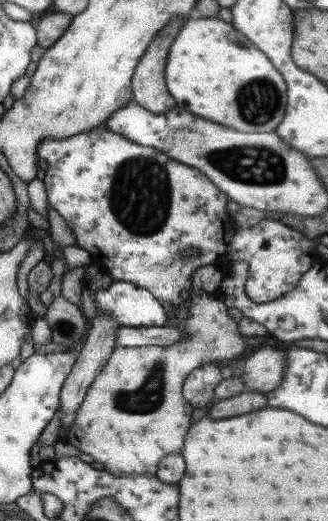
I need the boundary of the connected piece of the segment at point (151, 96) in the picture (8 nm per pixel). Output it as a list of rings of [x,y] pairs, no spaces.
[[[174,16],[153,40],[145,56],[142,56],[133,76],[133,100],[150,112],[167,112],[176,106],[174,98],[166,90],[166,62],[168,50],[188,18]]]

